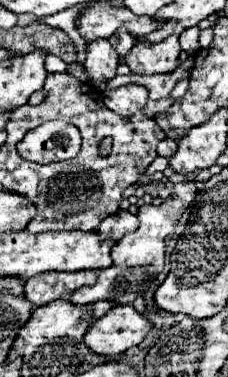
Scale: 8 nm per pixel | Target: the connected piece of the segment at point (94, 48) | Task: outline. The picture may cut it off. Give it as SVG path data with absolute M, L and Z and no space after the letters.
M104 39L104 41L92 41L88 45L88 51L86 51L86 61L84 61L84 67L90 75L90 79L96 83L96 85L102 85L102 83L108 83L110 79L116 77L116 67L118 67L118 53L116 49Z

